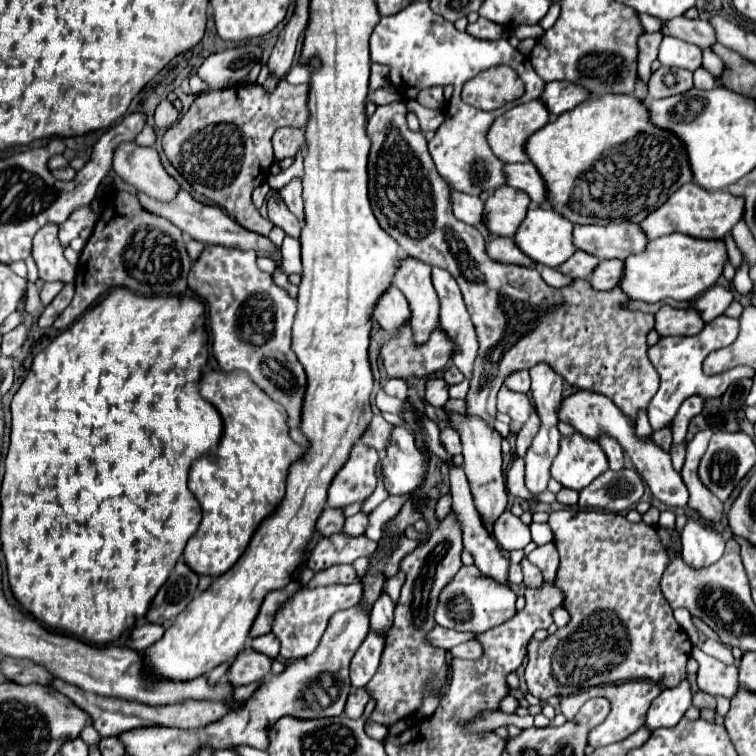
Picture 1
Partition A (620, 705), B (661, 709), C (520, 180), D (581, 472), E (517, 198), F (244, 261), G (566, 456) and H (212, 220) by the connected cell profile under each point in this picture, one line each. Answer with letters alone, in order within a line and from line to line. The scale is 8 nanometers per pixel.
A
B
C
D G
E
F
H

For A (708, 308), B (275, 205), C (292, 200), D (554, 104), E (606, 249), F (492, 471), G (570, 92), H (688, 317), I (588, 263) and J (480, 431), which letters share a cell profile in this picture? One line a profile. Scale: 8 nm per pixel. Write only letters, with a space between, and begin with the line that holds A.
A
B
C
D G
E
F J
H
I

